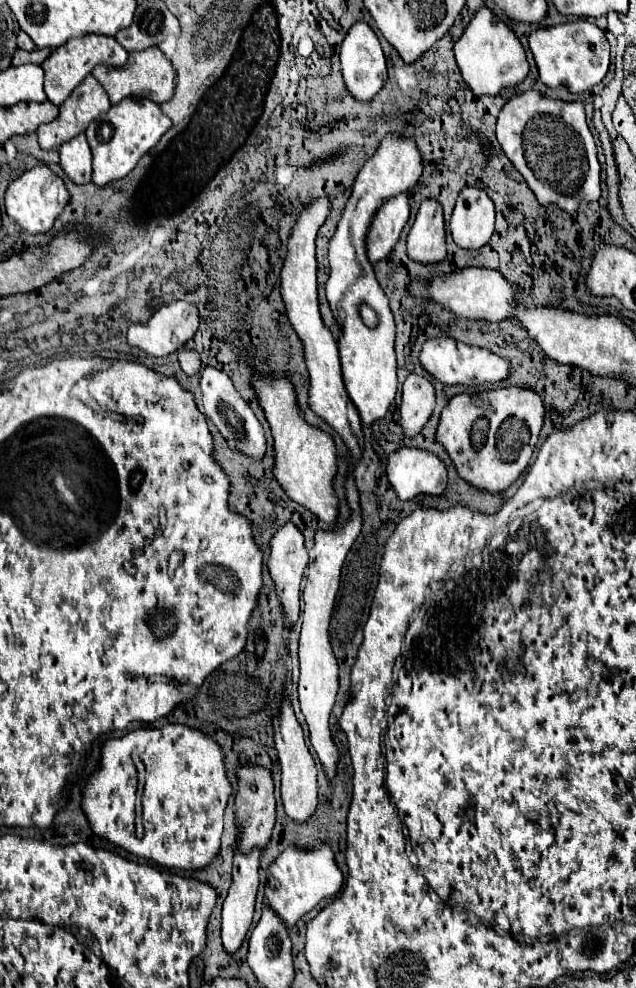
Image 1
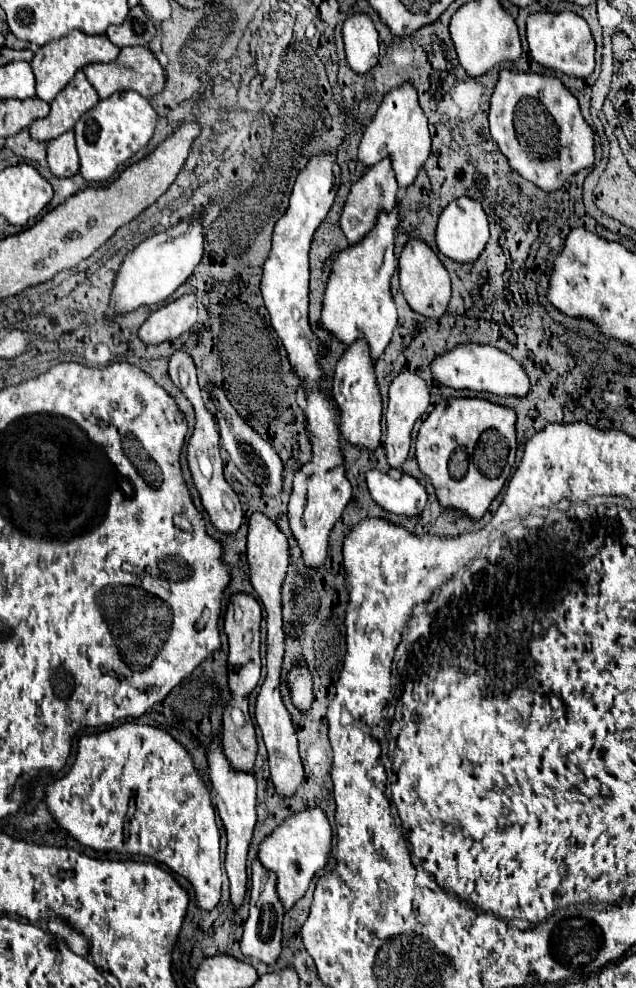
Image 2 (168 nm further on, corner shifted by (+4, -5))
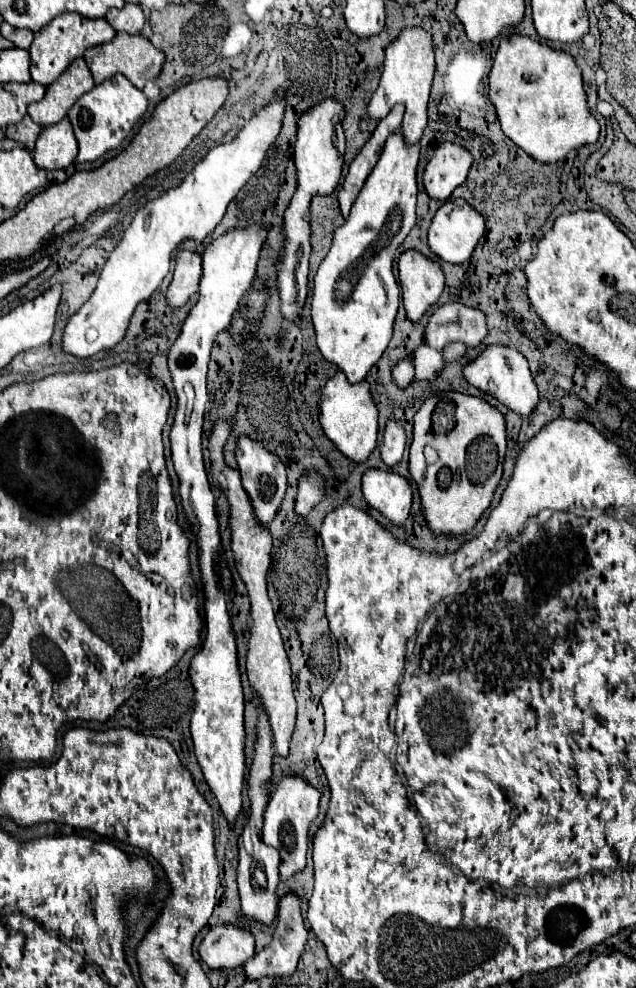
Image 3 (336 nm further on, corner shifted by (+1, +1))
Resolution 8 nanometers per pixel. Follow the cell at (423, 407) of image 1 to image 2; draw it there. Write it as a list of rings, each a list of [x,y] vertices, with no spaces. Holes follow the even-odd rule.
[[[410,372],[400,374],[390,384],[390,388],[388,388],[388,408],[386,408],[386,424],[388,424],[388,430],[386,430],[386,458],[388,458],[390,468],[394,468],[394,470],[402,468],[402,464],[404,464],[404,460],[408,456],[408,450],[410,450],[412,426],[426,412],[428,398],[430,398],[428,388],[426,388],[424,380],[416,374]],[[394,384],[396,384],[396,388],[392,388]]]

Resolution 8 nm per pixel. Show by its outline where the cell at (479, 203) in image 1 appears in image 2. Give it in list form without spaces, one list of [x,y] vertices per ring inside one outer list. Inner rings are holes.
[[[458,198],[458,200],[450,202],[448,208],[440,214],[440,220],[436,226],[436,246],[446,258],[450,258],[458,264],[474,262],[480,256],[480,252],[484,250],[488,238],[490,238],[488,218],[486,218],[486,212],[482,210],[482,204],[478,200]]]

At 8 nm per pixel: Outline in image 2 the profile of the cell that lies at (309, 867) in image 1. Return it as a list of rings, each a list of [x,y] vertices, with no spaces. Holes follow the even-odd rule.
[[[306,808],[302,812],[288,816],[280,826],[274,828],[274,832],[270,832],[262,840],[258,848],[258,858],[264,868],[276,872],[278,876],[276,890],[286,910],[290,910],[304,896],[310,882],[326,868],[330,860],[330,842],[332,842],[330,822],[320,808]]]

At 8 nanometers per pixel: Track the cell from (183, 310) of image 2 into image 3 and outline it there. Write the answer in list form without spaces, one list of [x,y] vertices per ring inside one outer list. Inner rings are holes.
[[[181,250],[177,254],[177,266],[173,274],[173,282],[165,294],[167,304],[171,310],[183,308],[191,296],[197,294],[201,282],[201,256],[191,250]]]

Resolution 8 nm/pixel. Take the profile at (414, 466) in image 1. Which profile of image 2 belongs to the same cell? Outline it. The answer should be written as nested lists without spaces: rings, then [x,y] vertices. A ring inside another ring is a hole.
[[[370,470],[366,472],[366,486],[372,500],[396,516],[418,516],[428,500],[426,488],[404,472],[384,474],[380,470]]]

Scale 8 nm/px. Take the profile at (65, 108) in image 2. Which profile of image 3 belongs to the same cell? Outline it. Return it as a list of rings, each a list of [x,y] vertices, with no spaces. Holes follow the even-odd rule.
[[[77,58],[71,62],[71,66],[47,88],[47,94],[43,100],[33,102],[27,108],[27,114],[33,122],[39,126],[53,126],[61,122],[67,112],[71,110],[73,102],[81,98],[81,94],[87,94],[95,86],[93,76],[85,64],[83,58]]]

